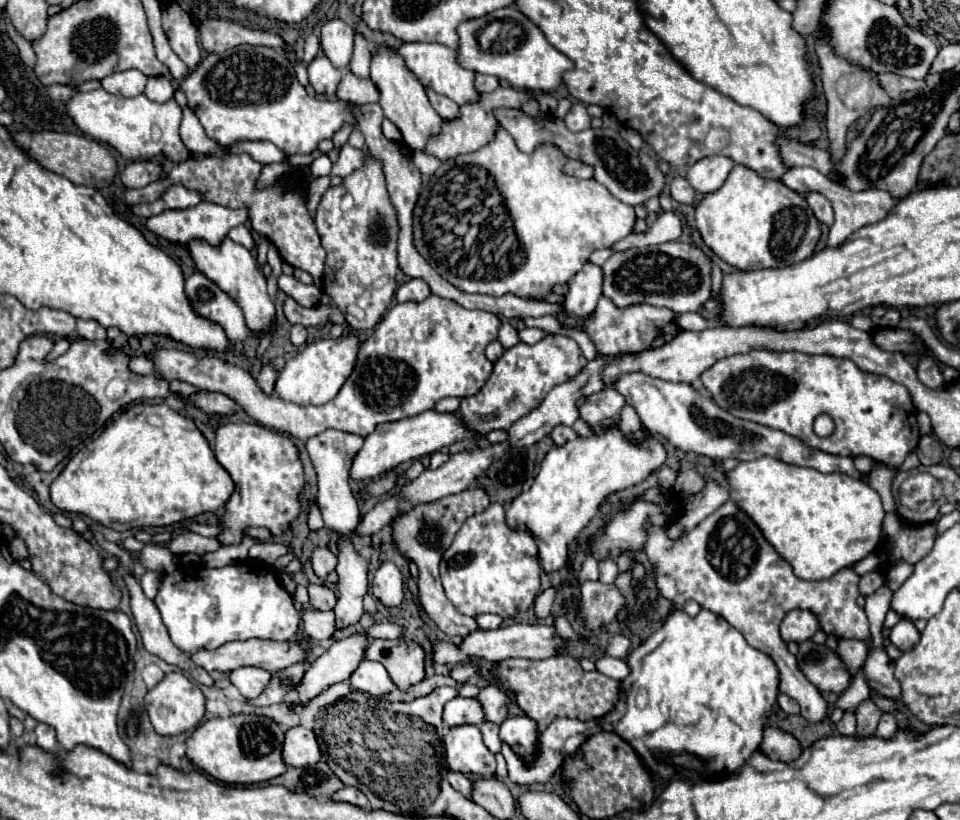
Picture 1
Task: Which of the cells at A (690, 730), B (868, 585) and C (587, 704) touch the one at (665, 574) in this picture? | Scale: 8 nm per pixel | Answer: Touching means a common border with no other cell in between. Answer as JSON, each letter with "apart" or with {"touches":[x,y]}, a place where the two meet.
{"A":{"touches":[748,642]},"B":{"touches":[858,586]},"C":"apart"}

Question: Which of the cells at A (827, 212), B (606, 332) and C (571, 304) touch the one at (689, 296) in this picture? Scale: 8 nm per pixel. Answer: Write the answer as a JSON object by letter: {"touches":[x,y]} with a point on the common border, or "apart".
{"A":"apart","B":{"touches":[638,303]},"C":{"touches":[603,279]}}

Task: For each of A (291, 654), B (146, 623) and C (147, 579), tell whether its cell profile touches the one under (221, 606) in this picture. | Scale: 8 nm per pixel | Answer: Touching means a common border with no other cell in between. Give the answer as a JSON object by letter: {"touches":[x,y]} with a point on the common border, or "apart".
{"A":{"touches":[242,640]},"B":{"touches":[167,629]},"C":{"touches":[158,588]}}

